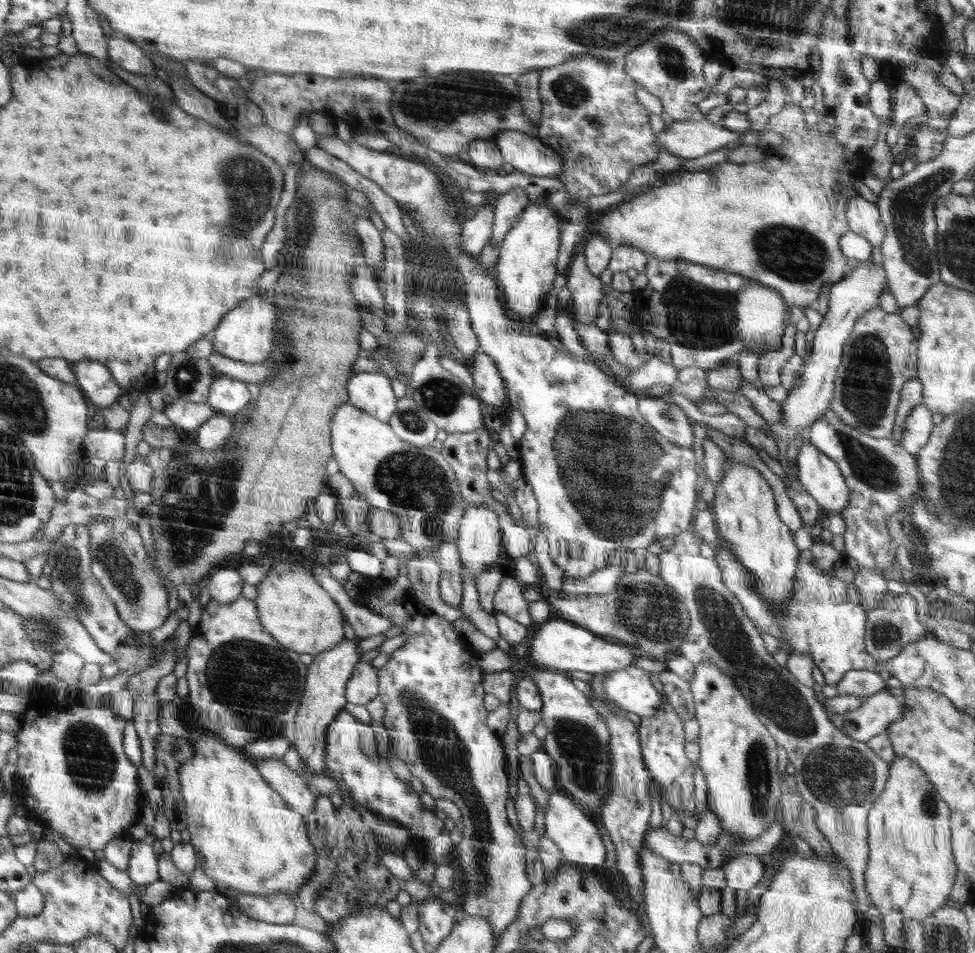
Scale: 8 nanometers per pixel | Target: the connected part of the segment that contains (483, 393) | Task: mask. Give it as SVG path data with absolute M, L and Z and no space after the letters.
M476 351L475 359L469 364L478 398L486 404L502 406L507 398L507 390L492 358Z

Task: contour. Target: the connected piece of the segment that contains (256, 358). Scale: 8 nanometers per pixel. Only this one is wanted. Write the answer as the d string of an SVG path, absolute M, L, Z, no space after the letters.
M260 294L243 300L236 308L227 312L213 330L213 347L216 352L245 363L263 362L271 353L275 338L277 308Z

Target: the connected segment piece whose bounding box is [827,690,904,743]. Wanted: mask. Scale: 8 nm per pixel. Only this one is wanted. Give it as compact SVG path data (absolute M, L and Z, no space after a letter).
M882 690L870 695L856 710L839 715L828 715L832 724L844 734L867 742L884 733L888 726L903 716L903 700Z

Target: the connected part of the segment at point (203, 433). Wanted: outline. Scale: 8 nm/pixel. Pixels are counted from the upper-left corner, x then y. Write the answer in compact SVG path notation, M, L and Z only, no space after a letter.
M219 413L197 429L196 444L202 450L220 450L232 434L233 421L231 417Z

